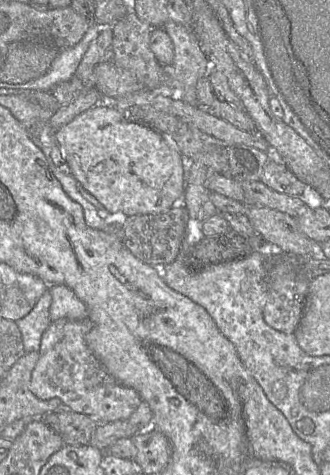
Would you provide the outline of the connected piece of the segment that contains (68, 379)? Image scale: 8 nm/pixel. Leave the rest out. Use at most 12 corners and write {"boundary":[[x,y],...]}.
{"boundary":[[89,319],[42,335],[30,390],[99,423],[143,400],[89,349]]}

